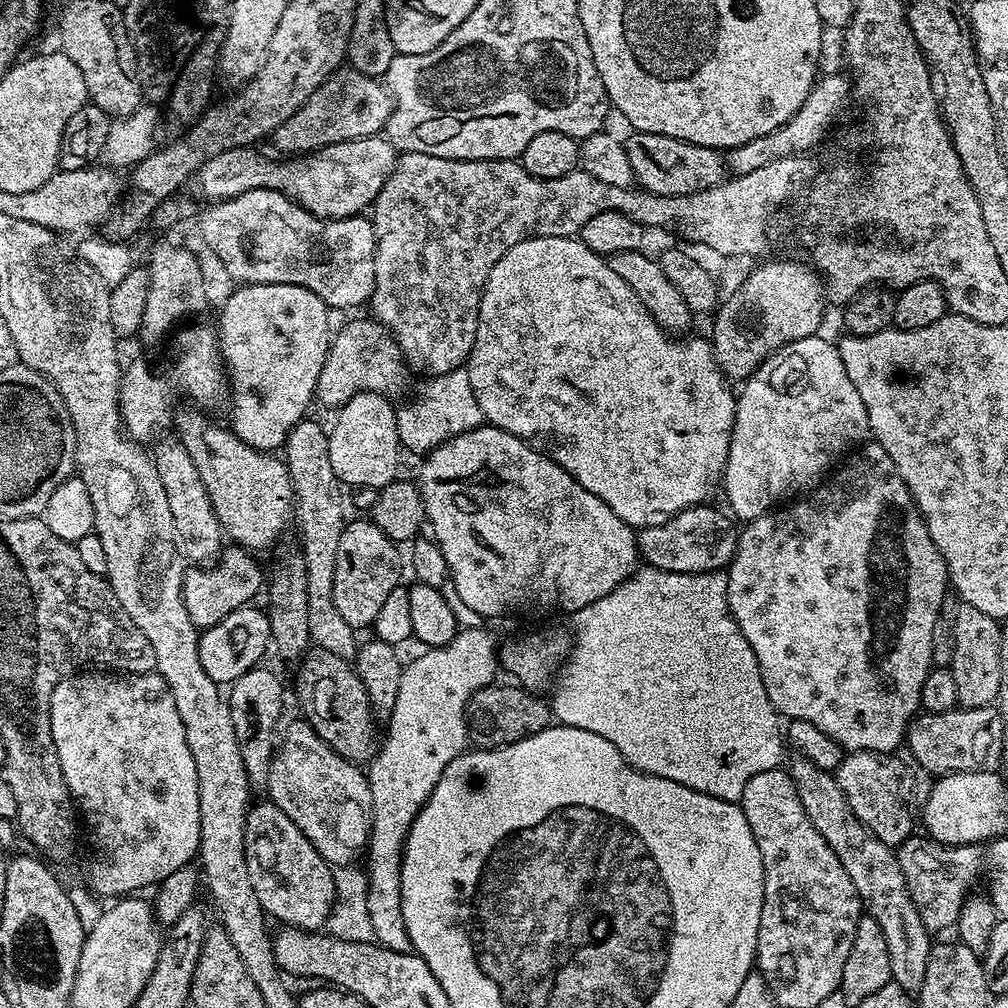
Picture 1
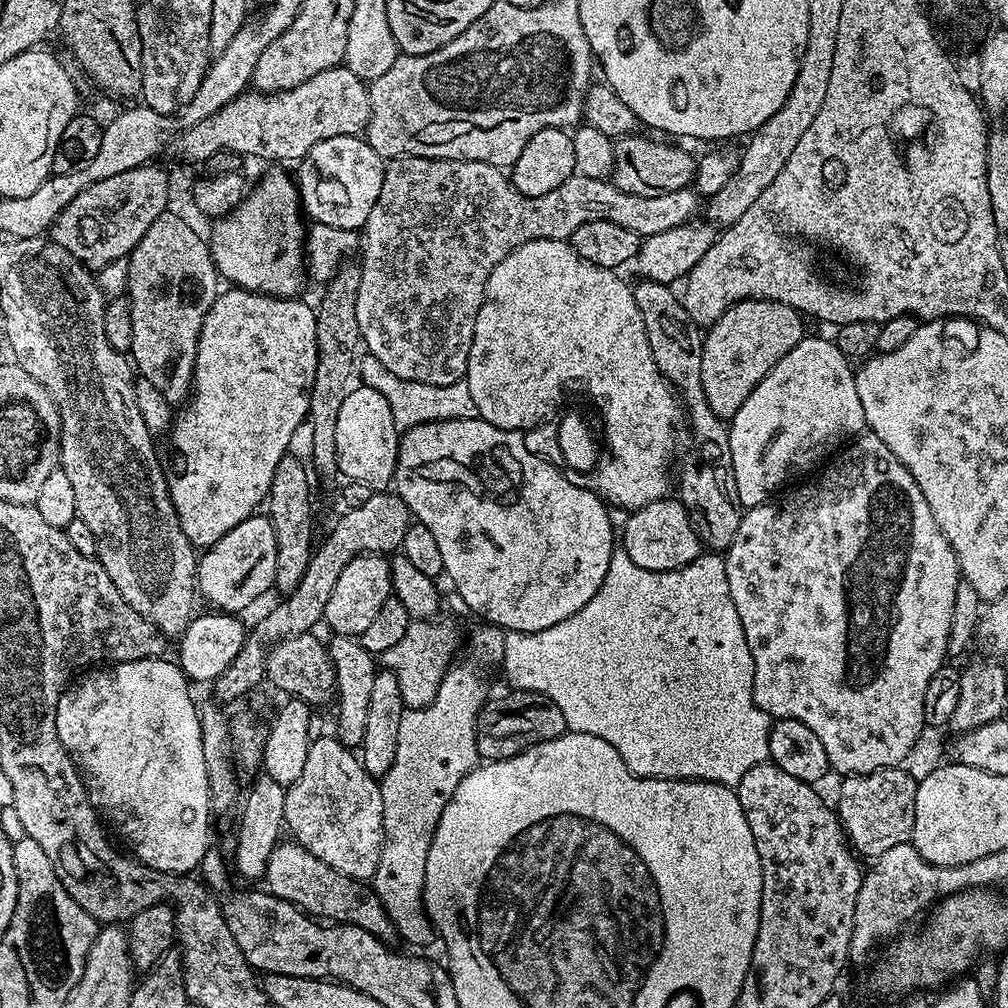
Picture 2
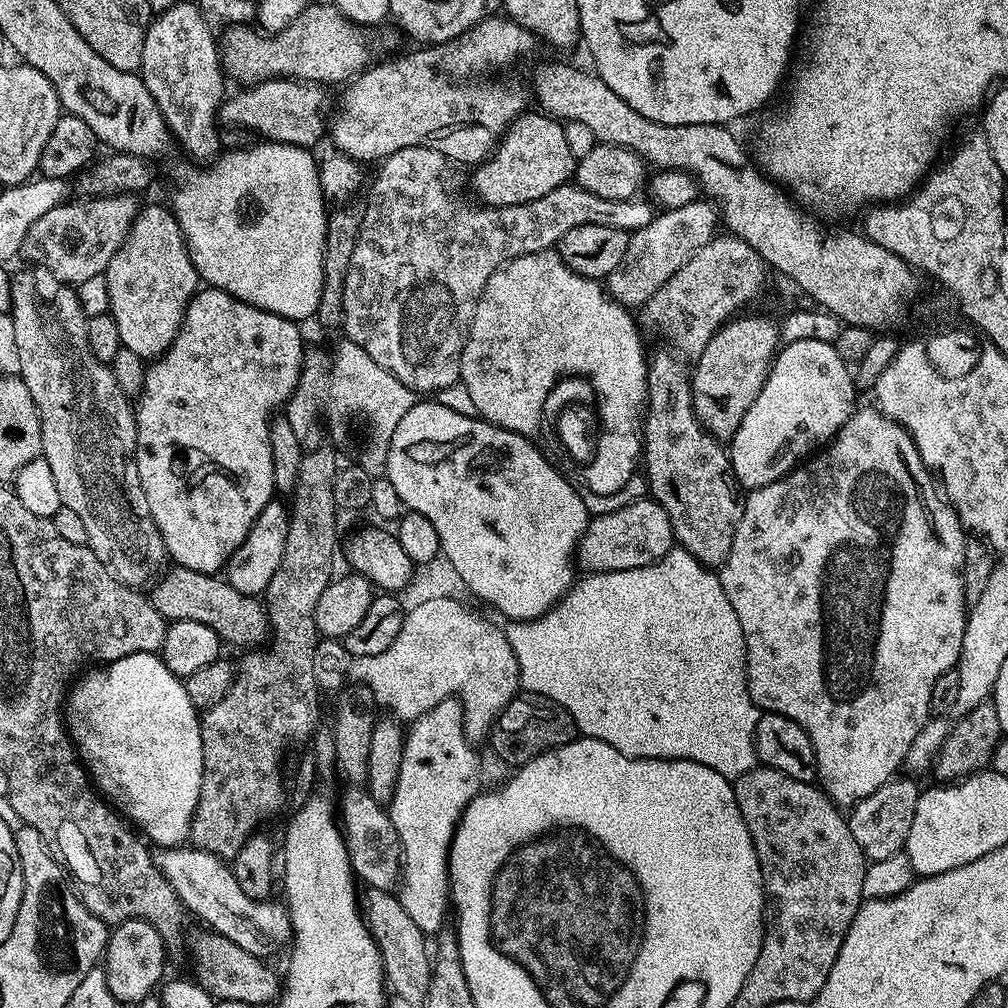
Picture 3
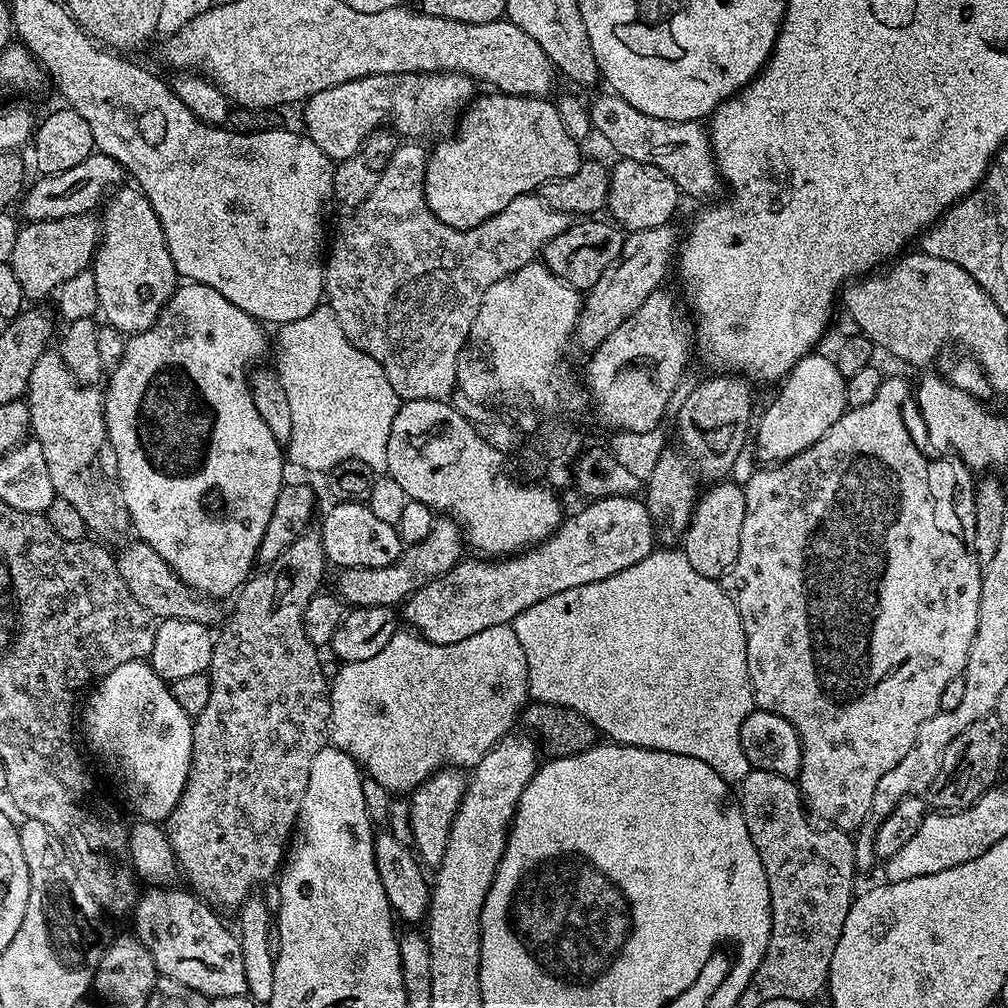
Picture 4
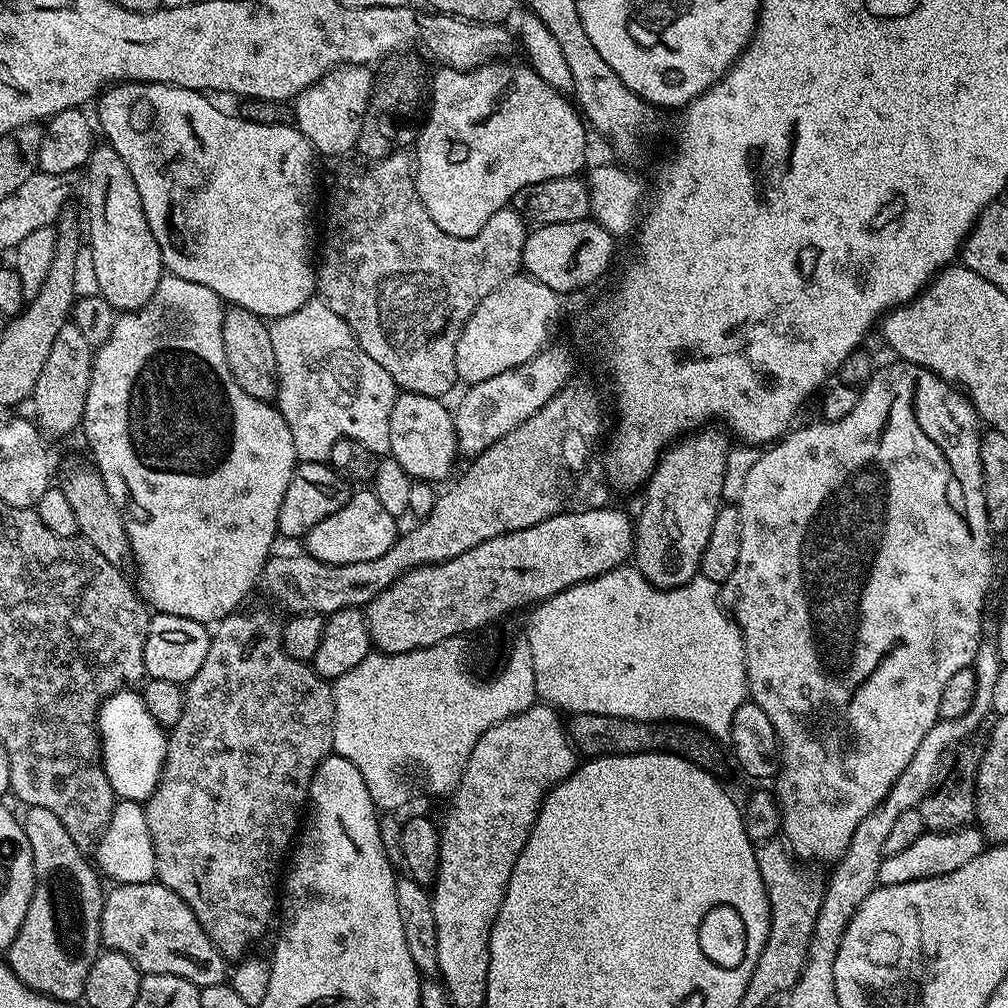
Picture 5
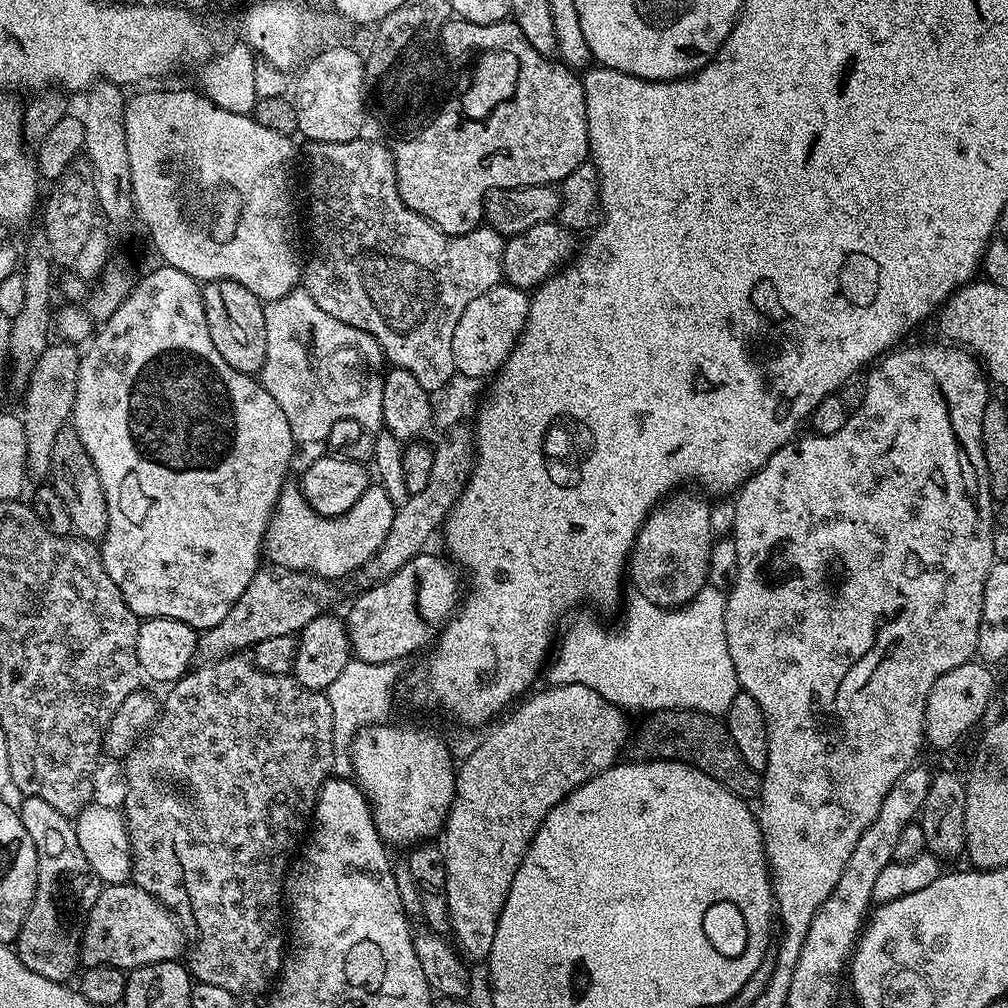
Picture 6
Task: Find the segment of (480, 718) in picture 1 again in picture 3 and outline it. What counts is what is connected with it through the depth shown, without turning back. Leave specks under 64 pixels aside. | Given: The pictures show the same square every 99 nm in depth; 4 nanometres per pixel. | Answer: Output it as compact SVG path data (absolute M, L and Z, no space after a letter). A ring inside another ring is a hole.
M524 692L518 694L500 711L500 716L492 723L490 745L511 766L527 764L535 756L549 752L555 748L566 746L577 739L576 723L570 714L558 702L546 698L542 694Z

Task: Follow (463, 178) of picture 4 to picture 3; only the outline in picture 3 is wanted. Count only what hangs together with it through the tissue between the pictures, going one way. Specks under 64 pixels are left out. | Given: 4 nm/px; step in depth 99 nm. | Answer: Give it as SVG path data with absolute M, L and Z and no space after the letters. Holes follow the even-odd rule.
M529 110L504 131L495 152L475 165L475 199L489 208L529 204L573 179L578 161L570 154L564 124L540 110Z

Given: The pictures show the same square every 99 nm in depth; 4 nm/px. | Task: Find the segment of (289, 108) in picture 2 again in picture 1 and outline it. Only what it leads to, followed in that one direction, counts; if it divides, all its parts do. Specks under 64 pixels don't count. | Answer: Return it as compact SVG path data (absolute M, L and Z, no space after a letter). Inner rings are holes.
M348 66L343 70L333 72L328 77L327 82L318 86L318 90L314 90L314 94L310 94L306 103L294 115L286 118L286 122L282 122L282 126L278 126L278 130L272 133L270 140L271 143L276 143L276 148L280 154L307 154L334 142L379 136L388 127L388 119L392 114L393 107L391 92L377 77L367 76Z

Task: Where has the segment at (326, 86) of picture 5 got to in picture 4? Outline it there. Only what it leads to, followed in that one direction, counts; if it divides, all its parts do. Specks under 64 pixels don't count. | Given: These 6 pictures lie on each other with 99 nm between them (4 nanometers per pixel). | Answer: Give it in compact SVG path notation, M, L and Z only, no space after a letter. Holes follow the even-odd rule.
M403 72L402 74L382 74L367 76L350 82L342 82L330 90L322 90L309 100L303 101L303 131L333 162L350 158L362 146L362 142L371 132L375 132L387 122L397 133L413 132L413 137L424 138L427 132L443 126L447 120L455 121L458 113L473 99L474 81L470 76L462 76L459 72Z

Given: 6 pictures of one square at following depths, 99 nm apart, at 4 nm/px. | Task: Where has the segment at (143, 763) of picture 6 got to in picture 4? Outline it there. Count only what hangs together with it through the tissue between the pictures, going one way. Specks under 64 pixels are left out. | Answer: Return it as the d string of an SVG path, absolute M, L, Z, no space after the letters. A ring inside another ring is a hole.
M305 530L297 535L296 540L274 562L261 567L259 571L248 577L235 593L236 605L232 613L223 621L224 633L215 637L212 645L212 657L206 673L209 680L209 702L205 709L198 713L192 721L192 765L188 771L188 780L184 783L182 794L169 814L166 821L168 841L176 855L176 863L180 865L183 879L189 880L191 887L197 893L211 898L217 905L233 904L239 906L257 891L259 884L264 884L268 879L275 877L281 871L286 859L286 849L293 835L296 819L300 817L302 798L306 798L306 782L310 782L310 762L314 762L314 754L322 750L329 743L328 719L330 718L330 680L324 677L324 668L320 665L320 656L317 645L306 638L302 626L302 614L306 614L306 602L314 598L321 591L324 580L324 547L320 541L319 531Z

